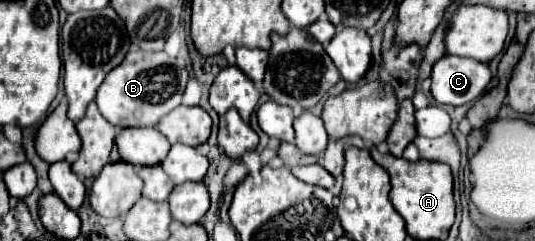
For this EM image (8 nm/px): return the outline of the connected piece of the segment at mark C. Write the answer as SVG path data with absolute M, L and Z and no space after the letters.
M445 54L433 64L431 94L439 104L461 106L479 98L489 82L491 70L487 64Z

